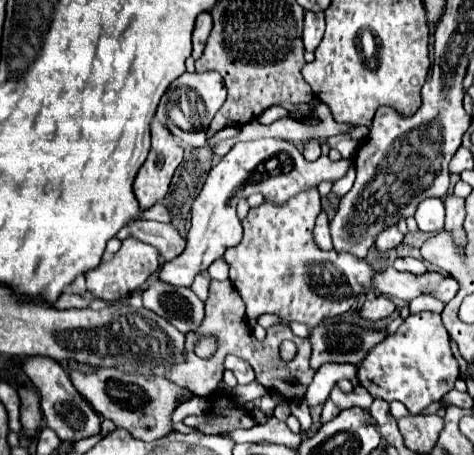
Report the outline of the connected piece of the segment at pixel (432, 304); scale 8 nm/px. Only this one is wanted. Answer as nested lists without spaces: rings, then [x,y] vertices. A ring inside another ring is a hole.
[[[421,295],[421,297],[417,297],[417,299],[413,299],[413,301],[409,303],[409,313],[419,313],[419,311],[425,311],[425,309],[441,313],[443,307],[445,307],[445,303],[441,303],[439,299],[429,297],[429,295]]]

